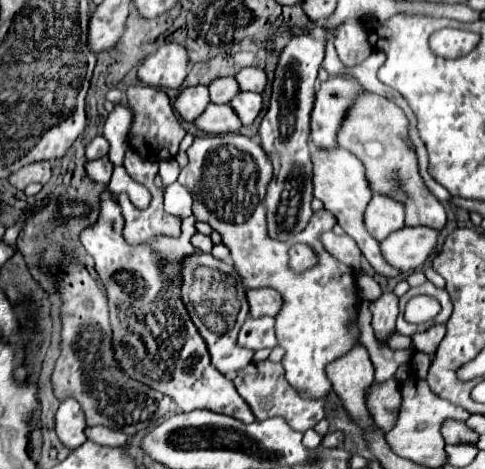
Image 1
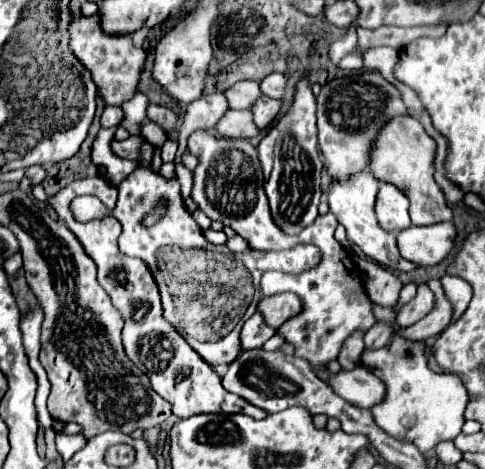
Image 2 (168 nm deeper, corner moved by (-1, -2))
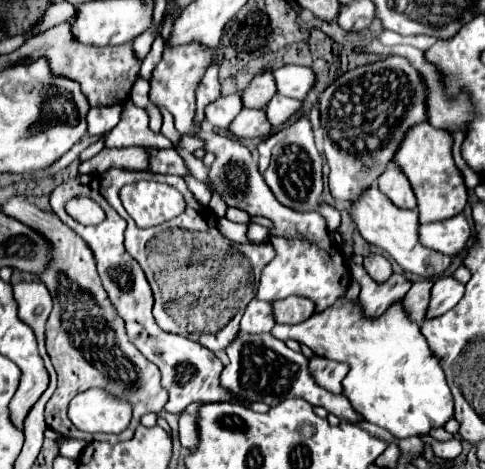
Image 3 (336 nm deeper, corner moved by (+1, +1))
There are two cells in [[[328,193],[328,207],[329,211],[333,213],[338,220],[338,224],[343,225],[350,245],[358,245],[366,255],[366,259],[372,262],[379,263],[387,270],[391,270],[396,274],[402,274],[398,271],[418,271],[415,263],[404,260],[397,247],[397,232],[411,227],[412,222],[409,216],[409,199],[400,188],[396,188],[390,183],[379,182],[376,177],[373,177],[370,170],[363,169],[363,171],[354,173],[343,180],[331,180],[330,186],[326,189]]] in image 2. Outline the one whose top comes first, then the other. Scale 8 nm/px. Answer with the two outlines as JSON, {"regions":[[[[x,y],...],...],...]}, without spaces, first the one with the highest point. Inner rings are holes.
{"regions":[[[[363,169],[363,171],[354,173],[343,180],[331,180],[330,186],[326,189],[328,193],[328,207],[329,211],[333,213],[334,217],[338,220],[338,224],[343,225],[350,245],[358,245],[366,255],[366,259],[372,260],[372,262],[379,263],[380,266],[384,266],[387,270],[391,270],[396,274],[402,274],[398,271],[418,271],[415,263],[404,260],[397,247],[397,232],[385,231],[381,229],[379,223],[377,223],[375,215],[375,203],[377,192],[379,191],[379,181],[376,177],[373,177],[370,170]]],[[[379,182],[375,203],[375,215],[381,229],[400,232],[411,227],[409,199],[400,188],[390,183]]]]}

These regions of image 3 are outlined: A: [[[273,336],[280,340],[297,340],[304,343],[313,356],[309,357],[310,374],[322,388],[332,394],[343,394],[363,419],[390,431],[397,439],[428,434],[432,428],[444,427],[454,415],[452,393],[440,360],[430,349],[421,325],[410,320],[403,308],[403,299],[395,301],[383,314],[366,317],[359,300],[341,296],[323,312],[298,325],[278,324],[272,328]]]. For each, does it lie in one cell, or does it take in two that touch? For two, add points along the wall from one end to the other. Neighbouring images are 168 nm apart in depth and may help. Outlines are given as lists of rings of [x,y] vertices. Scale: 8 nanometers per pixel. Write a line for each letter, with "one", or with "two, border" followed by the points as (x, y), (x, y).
A: two, border (313, 355), (325, 356), (346, 365), (348, 370), (342, 381), (343, 393)

